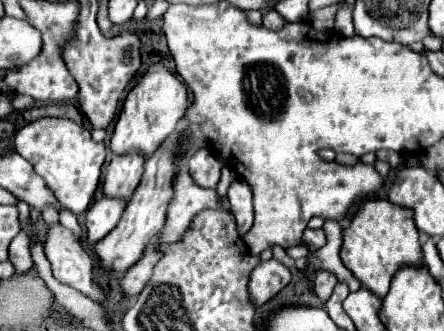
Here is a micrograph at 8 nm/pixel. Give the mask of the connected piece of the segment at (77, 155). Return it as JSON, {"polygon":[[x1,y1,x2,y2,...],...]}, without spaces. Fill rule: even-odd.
{"polygon":[[40,118,18,130,16,152,26,158,36,174,40,174,60,204,72,210,76,216,84,214,90,206,90,200,98,188,100,168,106,160,106,146,94,142,90,130,64,118]]}

